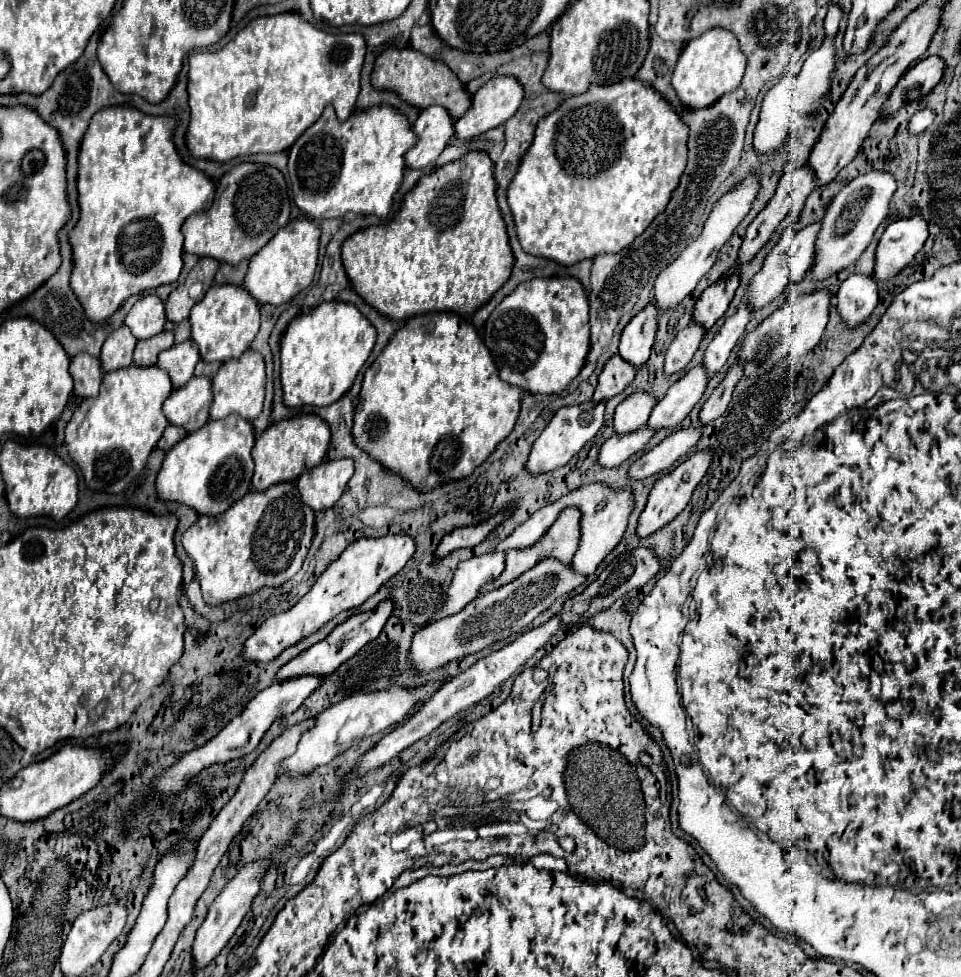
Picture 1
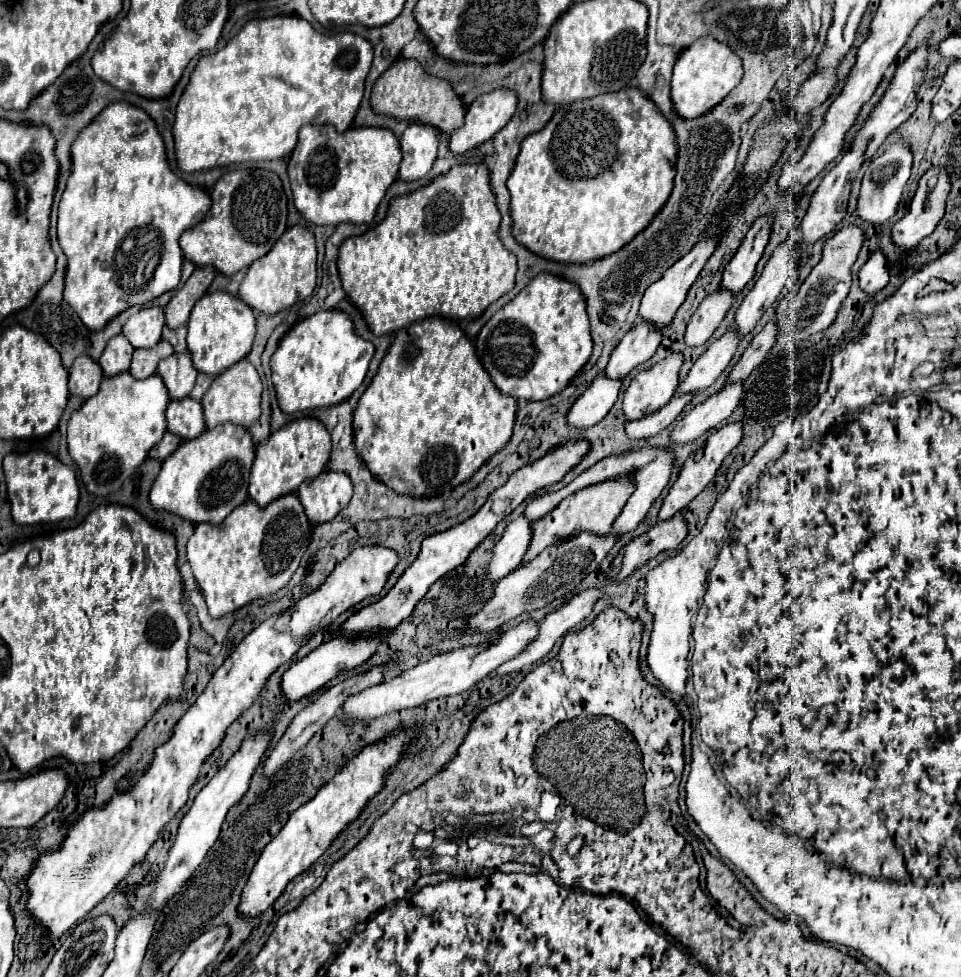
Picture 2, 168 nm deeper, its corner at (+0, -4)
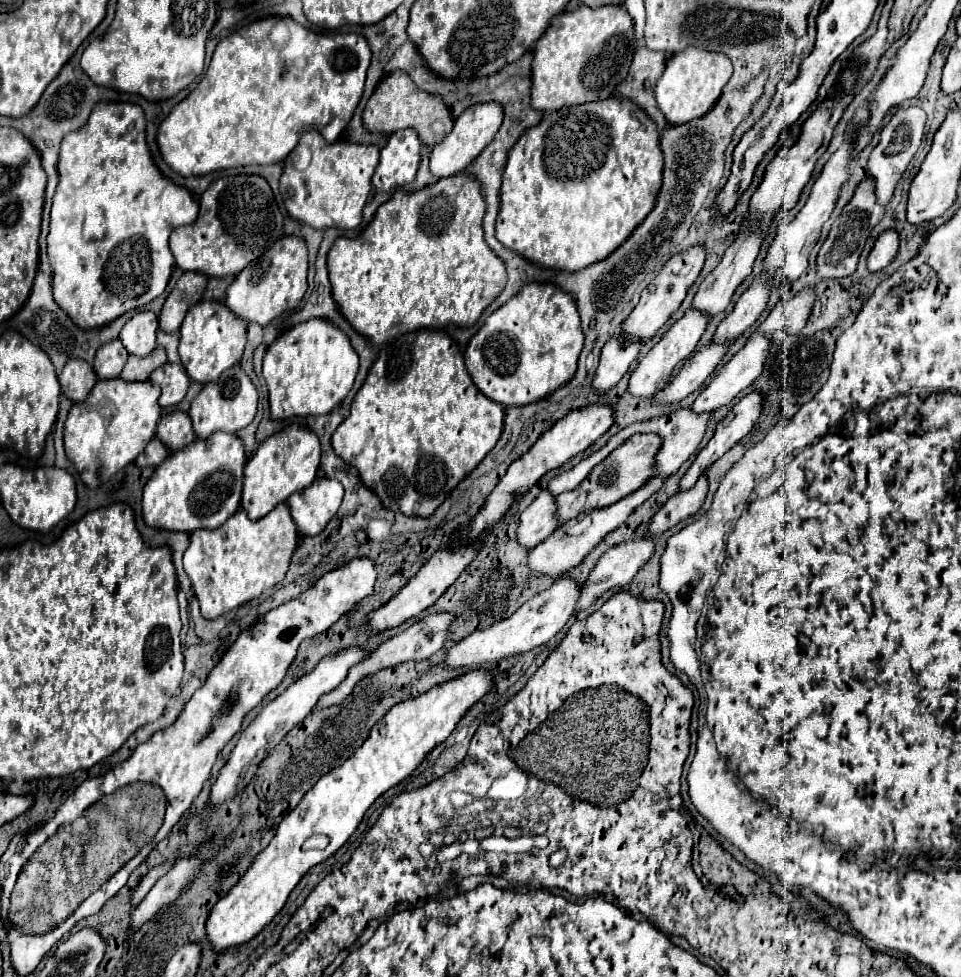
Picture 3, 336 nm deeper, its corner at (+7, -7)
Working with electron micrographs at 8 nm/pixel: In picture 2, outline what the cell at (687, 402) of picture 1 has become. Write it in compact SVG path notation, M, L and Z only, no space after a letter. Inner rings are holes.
M732 326L722 338L712 342L708 346L708 350L694 362L688 378L678 386L676 392L678 394L682 394L682 392L696 392L698 394L698 392L706 390L722 374L722 370L728 366L728 362L732 360L740 338L742 336Z

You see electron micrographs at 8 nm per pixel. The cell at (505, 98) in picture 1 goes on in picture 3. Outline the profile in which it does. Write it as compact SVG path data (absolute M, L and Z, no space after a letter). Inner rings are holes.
M477 103L477 105L471 105L469 109L465 109L455 119L453 131L439 145L433 147L431 173L441 179L441 177L449 177L449 175L463 171L485 149L485 145L489 145L489 141L495 137L497 129L501 127L501 121L503 121L503 109L497 103Z

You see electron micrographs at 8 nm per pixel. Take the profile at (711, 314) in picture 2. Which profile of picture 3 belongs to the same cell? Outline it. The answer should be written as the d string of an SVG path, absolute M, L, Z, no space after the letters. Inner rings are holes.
M741 233L741 235L737 237L737 241L725 251L721 263L705 277L705 281L701 283L697 295L693 297L693 305L691 305L691 307L697 309L699 313L709 313L709 317L715 317L715 315L723 313L723 311L727 309L727 305L729 305L729 301L731 301L735 289L743 283L745 277L751 275L753 261L755 261L755 257L757 257L757 253L759 253L761 241L763 241L763 235L761 235L761 233L751 233L751 235Z

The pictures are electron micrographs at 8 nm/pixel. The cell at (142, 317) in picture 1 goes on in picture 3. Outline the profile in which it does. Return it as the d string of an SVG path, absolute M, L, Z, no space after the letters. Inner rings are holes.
M139 311L123 325L119 339L131 355L149 355L157 347L155 331L157 315L153 311Z

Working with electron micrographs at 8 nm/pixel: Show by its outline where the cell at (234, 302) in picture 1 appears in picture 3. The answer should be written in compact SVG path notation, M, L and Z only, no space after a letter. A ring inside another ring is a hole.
M199 301L189 309L181 325L181 343L179 355L181 363L185 365L187 375L199 383L217 381L223 371L233 367L243 357L247 341L247 321L229 313L225 303L219 301Z

